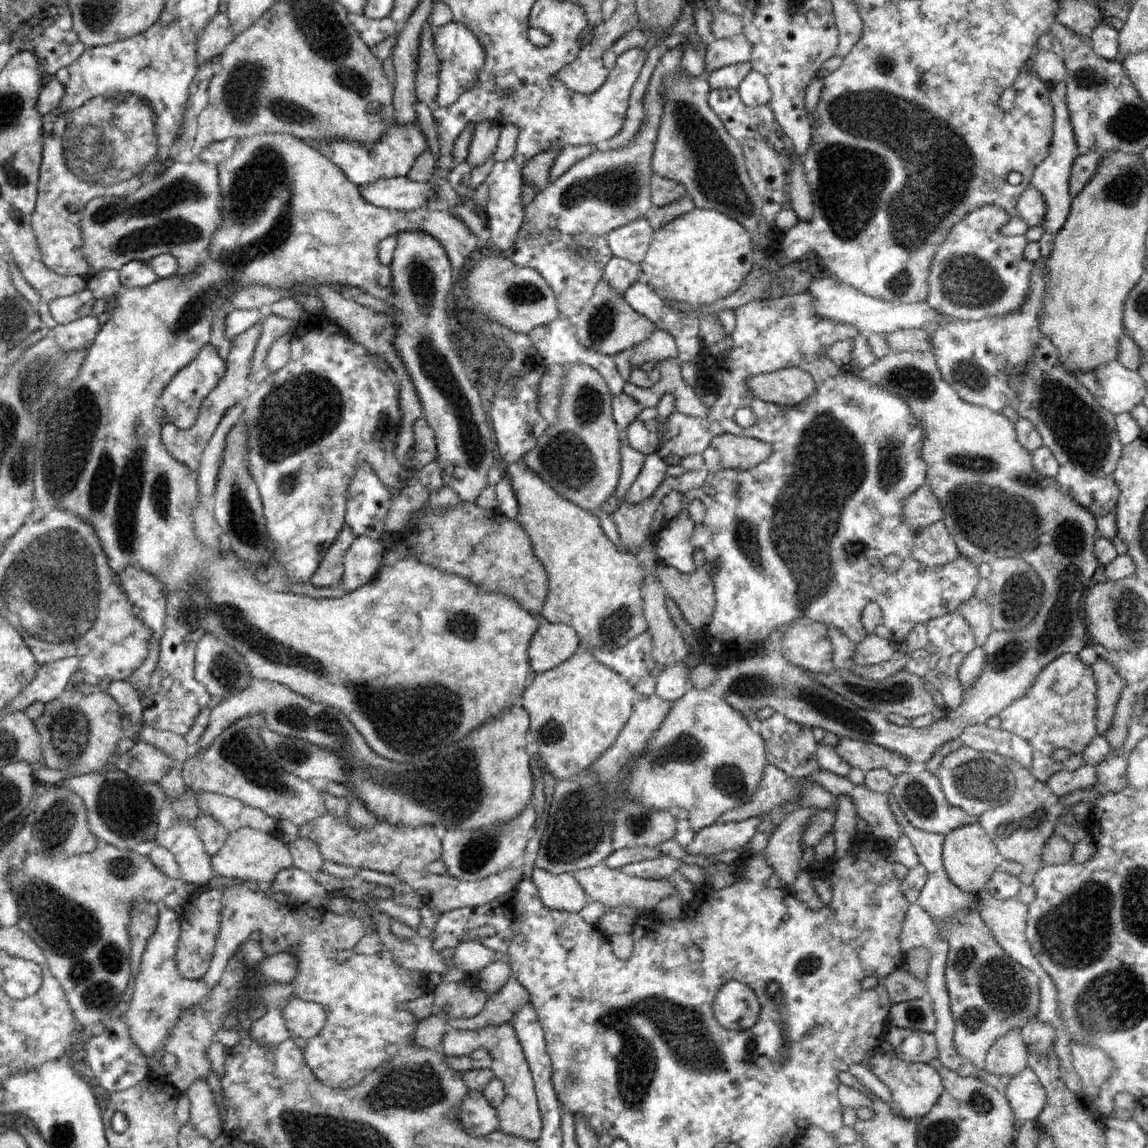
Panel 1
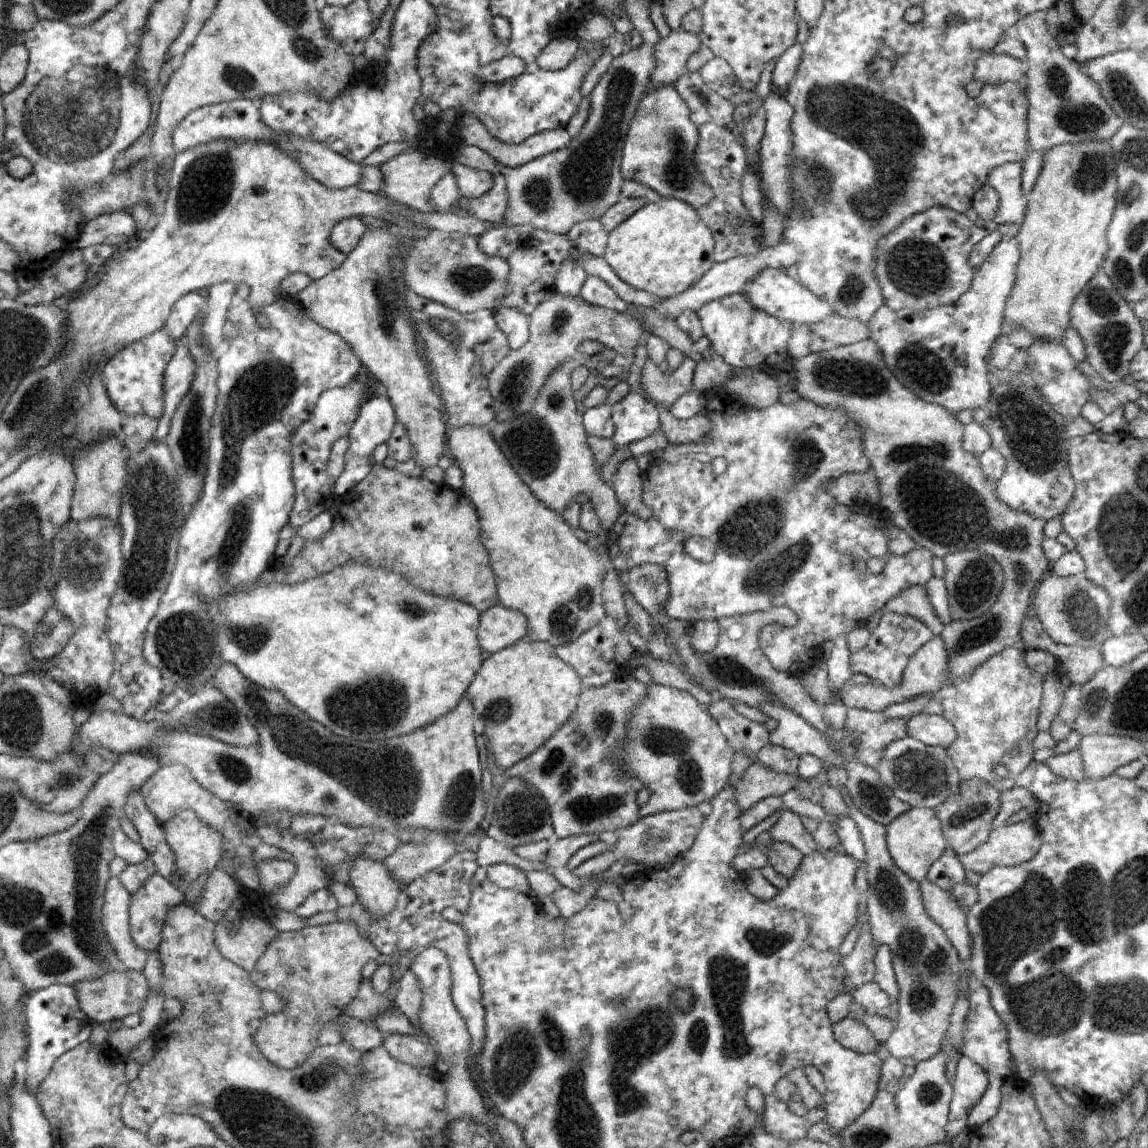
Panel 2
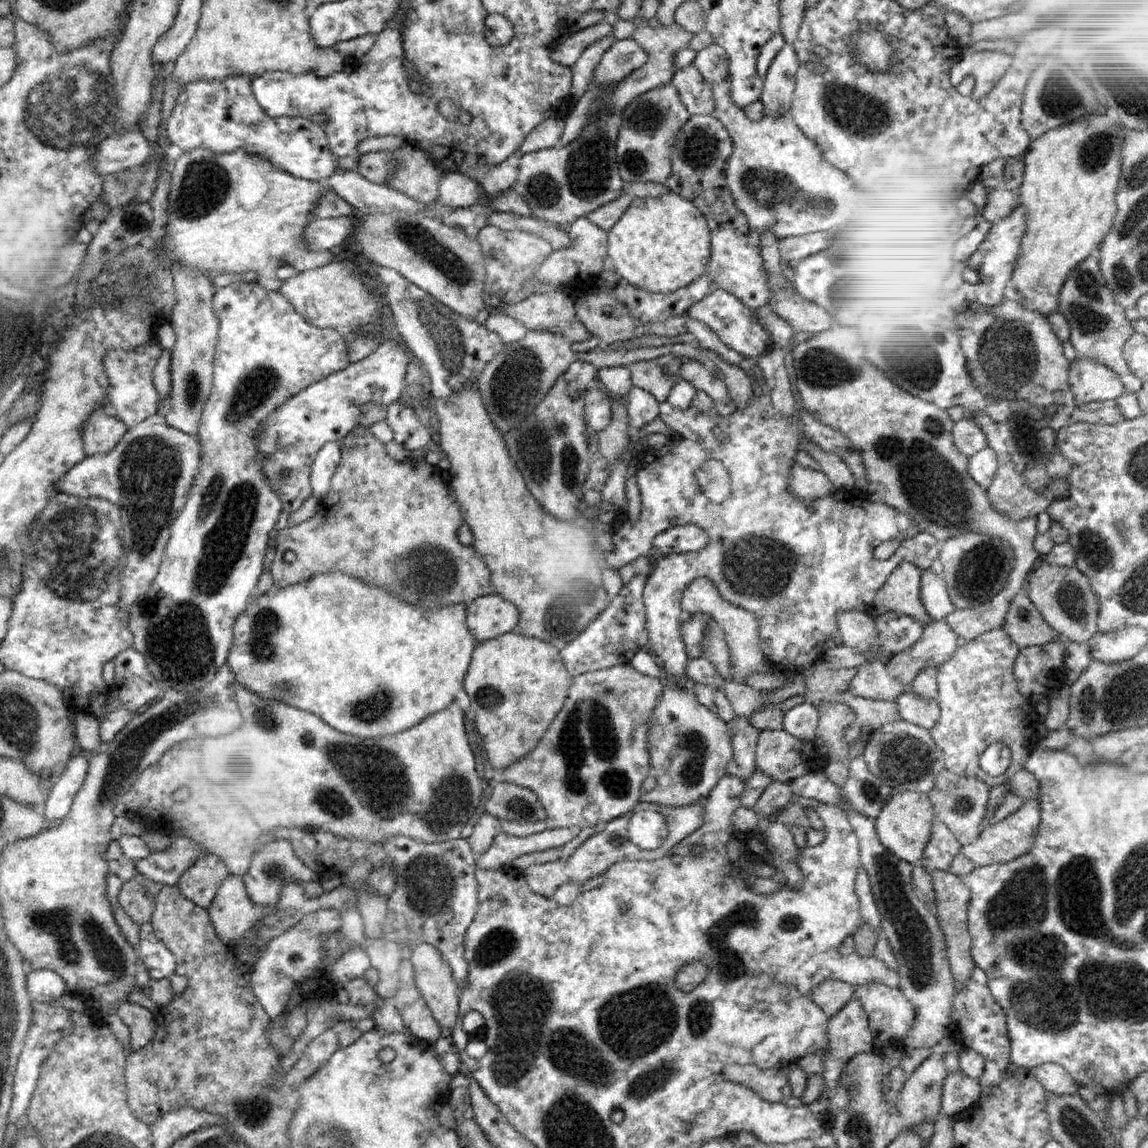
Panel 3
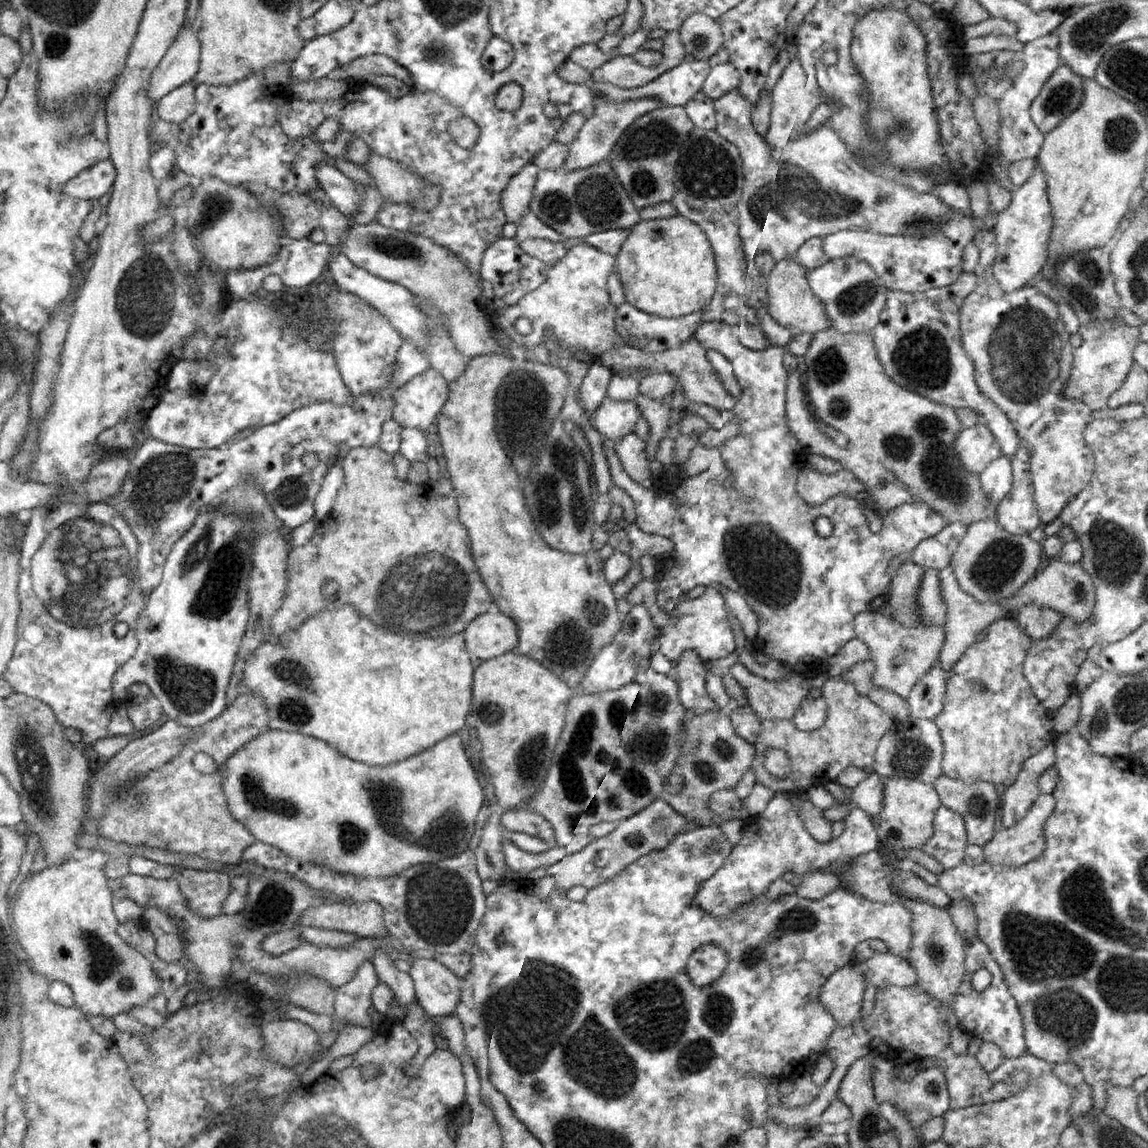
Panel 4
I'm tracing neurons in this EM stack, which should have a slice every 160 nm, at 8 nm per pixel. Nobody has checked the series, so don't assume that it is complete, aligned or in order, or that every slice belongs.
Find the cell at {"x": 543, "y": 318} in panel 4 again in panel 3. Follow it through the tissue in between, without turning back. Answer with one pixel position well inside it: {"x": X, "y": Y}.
{"x": 574, "y": 270}

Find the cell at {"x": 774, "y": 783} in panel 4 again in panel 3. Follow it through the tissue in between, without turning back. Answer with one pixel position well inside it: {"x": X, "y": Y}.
{"x": 783, "y": 758}

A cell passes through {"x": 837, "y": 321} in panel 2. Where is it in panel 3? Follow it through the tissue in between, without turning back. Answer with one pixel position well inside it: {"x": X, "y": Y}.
{"x": 805, "y": 316}

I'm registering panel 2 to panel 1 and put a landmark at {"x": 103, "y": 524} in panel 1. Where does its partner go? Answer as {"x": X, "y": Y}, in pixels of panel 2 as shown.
{"x": 55, "y": 497}

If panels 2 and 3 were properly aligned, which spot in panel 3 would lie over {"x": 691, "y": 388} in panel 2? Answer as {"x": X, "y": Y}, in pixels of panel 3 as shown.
{"x": 684, "y": 379}

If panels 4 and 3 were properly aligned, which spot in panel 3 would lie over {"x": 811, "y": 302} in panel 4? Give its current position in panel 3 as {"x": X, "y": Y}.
{"x": 801, "y": 303}

